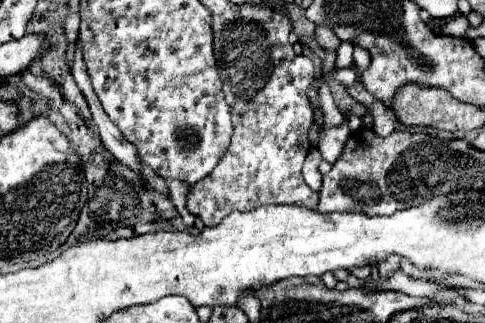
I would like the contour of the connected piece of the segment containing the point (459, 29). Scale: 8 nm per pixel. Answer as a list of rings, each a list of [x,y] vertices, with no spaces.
[[[458,16],[458,18],[454,18],[454,20],[450,20],[450,22],[446,24],[446,28],[442,30],[442,34],[462,38],[462,36],[466,34],[466,28],[468,28],[468,20],[466,20],[466,16]]]

